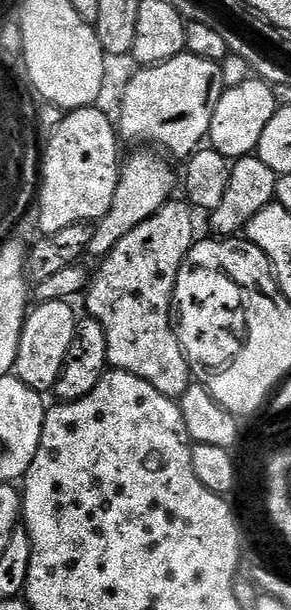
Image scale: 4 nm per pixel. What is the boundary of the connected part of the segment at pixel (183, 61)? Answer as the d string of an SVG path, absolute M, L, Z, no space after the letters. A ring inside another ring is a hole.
M184 51L165 63L135 72L139 73L132 75L119 101L118 136L124 142L148 141L148 146L172 158L190 157L208 140L211 131L213 111L224 90L220 66Z

